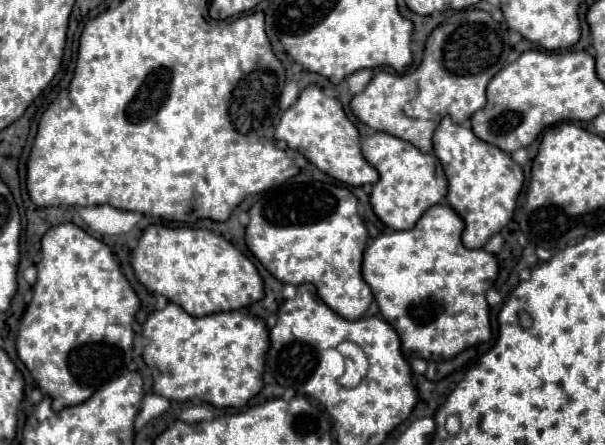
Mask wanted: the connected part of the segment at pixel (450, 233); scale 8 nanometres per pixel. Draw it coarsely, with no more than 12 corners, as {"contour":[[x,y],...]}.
{"contour":[[433,205],[377,237],[363,279],[407,359],[491,337],[497,259]]}

